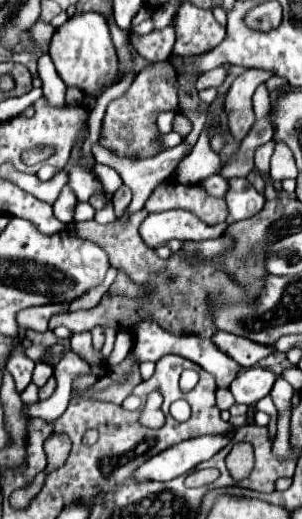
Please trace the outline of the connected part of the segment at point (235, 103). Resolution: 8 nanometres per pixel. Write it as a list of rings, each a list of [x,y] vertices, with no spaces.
[[[247,69],[233,81],[225,101],[225,113],[227,113],[229,133],[235,137],[235,141],[241,141],[251,129],[251,125],[255,123],[251,95],[267,77],[269,71],[265,69]]]

